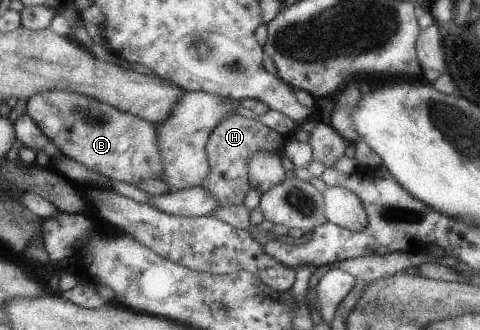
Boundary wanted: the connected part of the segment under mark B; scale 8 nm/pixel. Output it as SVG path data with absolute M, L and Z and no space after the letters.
M60 90L34 94L26 101L25 111L43 135L55 143L62 156L105 178L135 186L140 180L161 176L162 162L153 122L114 109L94 98Z

